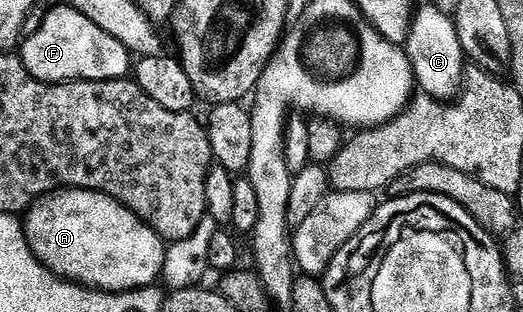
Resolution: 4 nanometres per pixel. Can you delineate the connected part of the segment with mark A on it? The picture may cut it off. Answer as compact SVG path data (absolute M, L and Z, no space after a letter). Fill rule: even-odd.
M63 189L38 200L24 215L26 240L46 268L71 283L107 293L137 291L157 284L167 244L127 207L99 191Z

